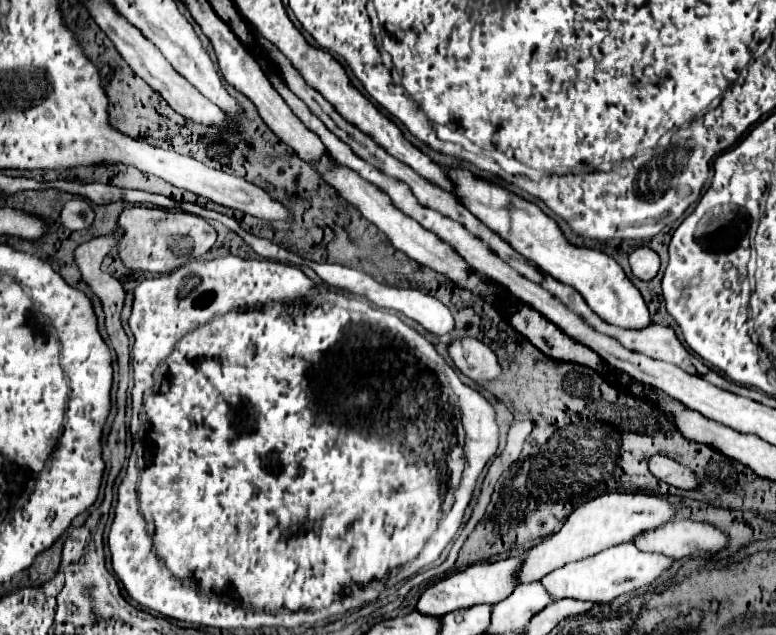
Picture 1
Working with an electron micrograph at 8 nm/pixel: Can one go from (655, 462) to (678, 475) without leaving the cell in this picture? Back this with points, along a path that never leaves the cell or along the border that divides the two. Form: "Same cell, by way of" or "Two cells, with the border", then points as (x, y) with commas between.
Same cell, by way of (667, 468)

